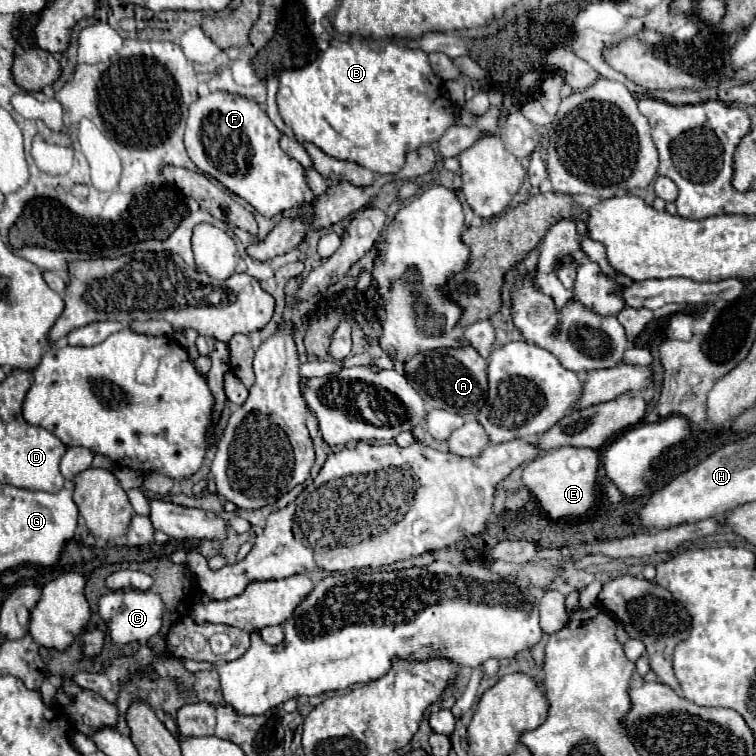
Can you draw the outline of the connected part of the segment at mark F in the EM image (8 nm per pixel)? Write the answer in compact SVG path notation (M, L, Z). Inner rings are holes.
M210 92L208 96L200 96L190 106L186 134L184 134L184 144L186 144L190 160L202 172L222 182L230 192L250 202L266 218L272 218L290 208L306 204L306 192L308 192L308 184L304 180L304 168L280 148L278 140L280 140L278 128L270 122L266 112L254 100L234 96L228 92Z

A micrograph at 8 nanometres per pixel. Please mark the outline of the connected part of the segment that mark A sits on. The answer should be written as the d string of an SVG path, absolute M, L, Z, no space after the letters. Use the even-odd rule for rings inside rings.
M468 344L458 348L436 348L420 352L406 362L404 374L408 382L412 382L414 390L432 408L442 408L460 416L476 416L476 412L486 402L486 360Z

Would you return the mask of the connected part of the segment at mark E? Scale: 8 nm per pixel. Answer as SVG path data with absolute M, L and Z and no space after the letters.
M562 446L542 454L538 460L532 460L522 470L524 486L536 496L542 510L552 518L580 518L590 512L596 502L596 474L598 474L598 452L592 448L574 448Z

